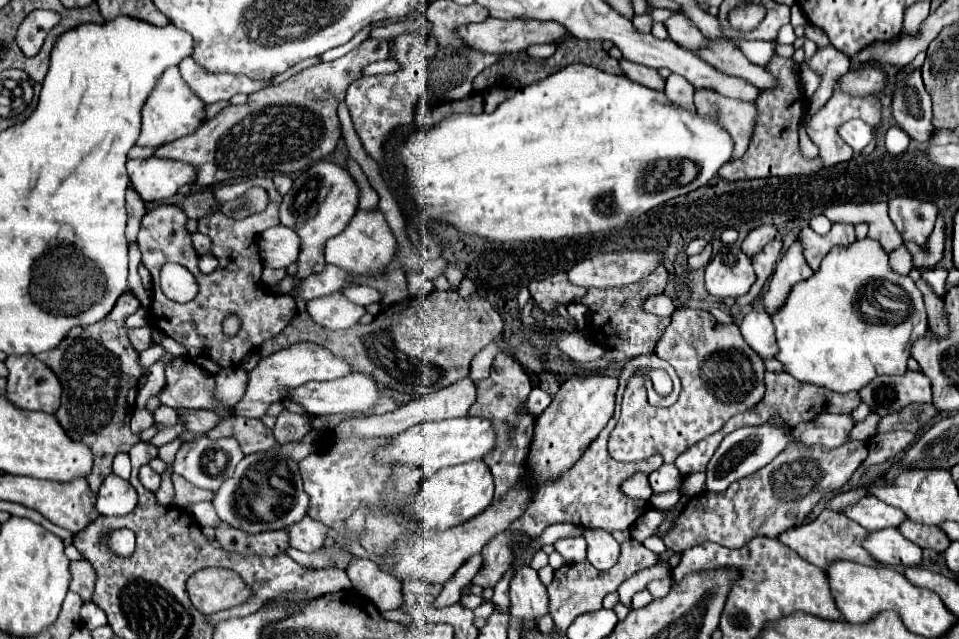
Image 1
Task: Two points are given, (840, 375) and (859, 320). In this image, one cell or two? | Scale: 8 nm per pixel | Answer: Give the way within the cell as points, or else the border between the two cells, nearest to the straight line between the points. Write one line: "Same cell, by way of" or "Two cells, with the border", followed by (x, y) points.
Same cell, by way of (852, 347)

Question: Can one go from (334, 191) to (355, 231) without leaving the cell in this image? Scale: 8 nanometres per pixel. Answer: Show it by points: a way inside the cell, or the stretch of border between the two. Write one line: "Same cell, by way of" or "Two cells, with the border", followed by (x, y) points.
Two cells, with the border (327, 263), (323, 255), (326, 240), (342, 232), (352, 221), (352, 218), (359, 209)

